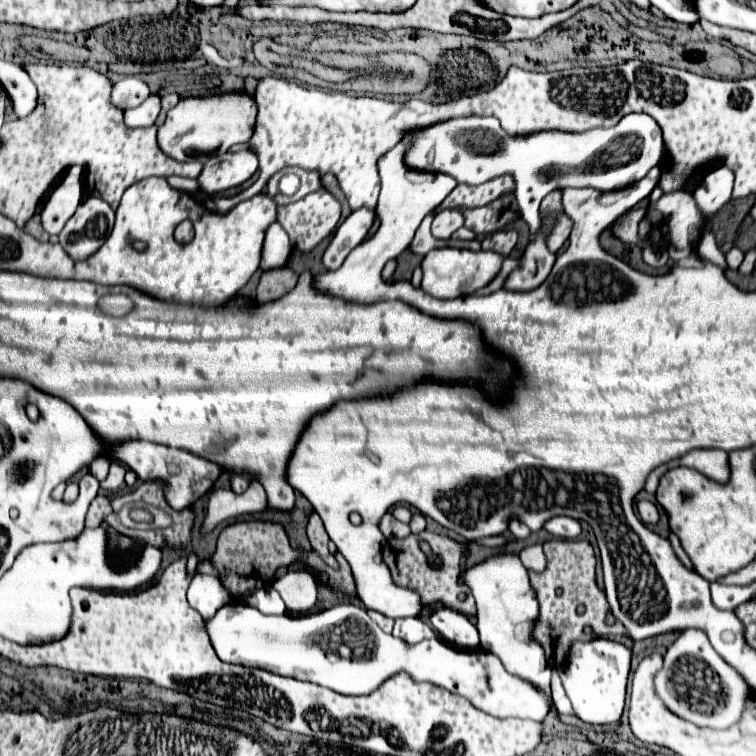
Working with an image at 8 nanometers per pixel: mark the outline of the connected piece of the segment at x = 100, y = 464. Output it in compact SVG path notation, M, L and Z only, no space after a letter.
M97 458L91 466L89 466L89 470L91 470L91 474L101 482L101 480L105 480L105 476L107 476L107 470L109 470L109 460L107 458Z

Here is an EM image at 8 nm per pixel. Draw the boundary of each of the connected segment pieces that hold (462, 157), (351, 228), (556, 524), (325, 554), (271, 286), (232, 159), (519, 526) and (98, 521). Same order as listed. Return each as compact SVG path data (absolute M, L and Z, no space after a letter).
M627 114L621 118L619 124L611 128L593 128L585 132L543 130L543 132L533 132L525 136L509 136L501 128L501 122L495 116L467 116L467 118L451 118L445 122L437 122L427 128L409 130L405 132L405 138L409 138L409 144L405 150L405 164L413 170L443 172L443 174L453 176L459 184L469 184L469 186L477 186L499 176L511 176L517 186L517 202L519 202L523 220L531 228L531 242L537 238L537 232L541 230L541 216L539 216L541 200L553 190L563 190L563 188L573 188L573 186L595 188L601 192L621 190L645 178L649 170L655 166L661 166L665 158L665 144L663 144L661 128L649 114Z
M353 210L351 216L337 228L331 244L327 246L323 254L323 266L327 270L339 268L349 252L367 238L373 220L375 214L371 210Z
M557 516L557 518L551 518L547 524L545 524L545 530L551 532L555 538L565 538L565 540L573 540L581 534L581 524L573 518L567 518L567 516Z
M313 512L313 514L309 516L307 536L309 536L309 542L311 542L313 550L323 558L323 562L325 562L327 566L331 566L331 568L337 568L337 560L335 560L335 558L329 554L329 550L327 550L329 536L327 536L325 526L323 526L323 522L321 522L321 518L319 518L317 512Z
M289 266L263 272L259 286L257 286L257 300L269 302L269 300L283 298L283 294L287 294L295 288L297 280L299 280L299 274L293 272Z
M251 150L227 152L205 162L199 174L199 186L207 194L217 194L221 190L233 188L249 180L259 170L259 158Z
M511 520L509 522L509 532L517 538L517 540L525 540L531 532L529 532L529 528L523 524L523 522L519 522L519 520Z
M97 496L97 498L91 502L91 506L89 506L89 512L87 512L87 518L85 518L85 526L89 526L89 528L99 528L109 514L111 514L109 498Z

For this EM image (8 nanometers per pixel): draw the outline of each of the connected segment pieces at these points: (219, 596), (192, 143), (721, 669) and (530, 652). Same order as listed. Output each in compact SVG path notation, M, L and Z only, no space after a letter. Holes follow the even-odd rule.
M197 574L189 586L187 600L203 618L211 618L221 606L225 606L227 602L233 602L233 596L215 578ZM209 580L213 580L213 582L209 582Z
M221 94L209 98L185 98L179 100L165 116L165 122L157 131L161 150L179 162L191 162L195 156L217 156L227 152L235 144L243 144L251 138L255 126L257 106L247 94Z
M685 630L677 642L667 650L663 660L663 670L655 676L657 694L677 716L709 728L729 728L745 706L751 690L745 680L723 662L723 658L713 650L709 638L703 630Z
M507 553L490 557L463 572L463 582L469 586L477 602L477 630L481 648L495 654L505 670L521 680L533 684L547 698L551 696L551 668L547 666L543 648L531 638L533 624L537 620L537 596L529 584L527 569L518 555Z

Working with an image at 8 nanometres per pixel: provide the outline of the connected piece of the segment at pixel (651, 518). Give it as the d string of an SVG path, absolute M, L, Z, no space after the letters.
M641 500L641 502L637 502L637 510L639 510L639 516L645 524L657 524L659 522L659 510L655 504Z

